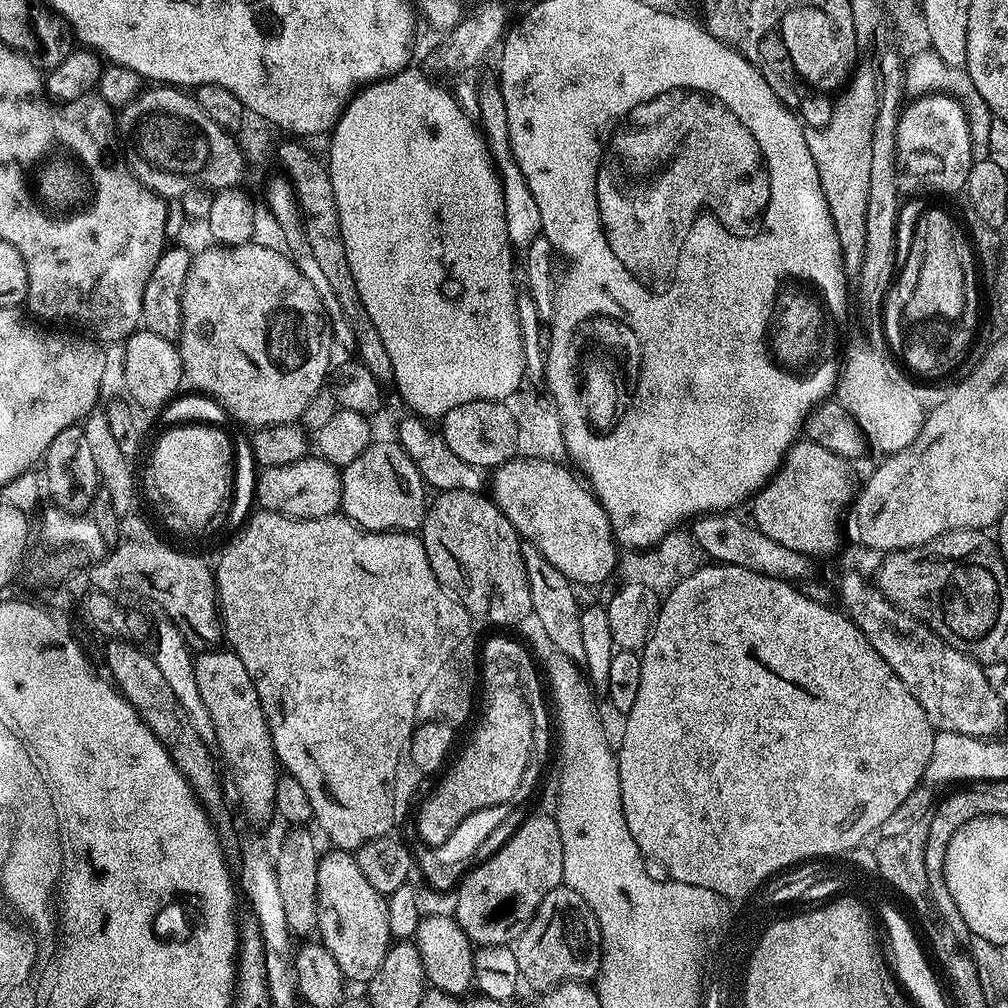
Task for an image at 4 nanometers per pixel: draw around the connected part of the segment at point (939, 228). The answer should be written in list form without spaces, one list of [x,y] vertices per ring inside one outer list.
[[[929,207],[922,217],[922,232],[924,237],[924,255],[922,272],[919,275],[918,286],[914,287],[913,296],[907,306],[907,315],[917,316],[924,320],[927,316],[941,316],[947,322],[960,319],[964,305],[964,279],[962,278],[962,258],[958,258],[956,238],[958,229],[948,212],[940,208]]]

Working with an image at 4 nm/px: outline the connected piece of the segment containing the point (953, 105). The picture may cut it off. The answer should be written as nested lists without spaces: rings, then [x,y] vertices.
[[[930,92],[915,97],[912,105],[909,103],[900,115],[896,124],[896,166],[905,185],[913,184],[926,192],[960,192],[966,178],[970,174],[970,166],[974,159],[972,142],[972,125],[965,105],[955,95],[943,92]]]

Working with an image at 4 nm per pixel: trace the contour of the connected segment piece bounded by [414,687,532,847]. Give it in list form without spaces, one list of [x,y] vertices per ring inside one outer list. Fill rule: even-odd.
[[[500,688],[488,700],[488,709],[472,736],[472,741],[464,748],[464,753],[456,760],[456,765],[440,780],[440,785],[429,794],[420,808],[420,813],[414,816],[417,837],[430,847],[437,847],[446,842],[450,834],[458,829],[463,821],[475,811],[484,807],[494,807],[496,804],[508,804],[512,795],[520,792],[522,774],[527,768],[527,762],[532,754],[532,718],[524,693],[512,688]]]

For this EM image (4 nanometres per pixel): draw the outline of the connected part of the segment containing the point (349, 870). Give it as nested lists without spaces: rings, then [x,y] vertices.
[[[343,850],[325,851],[318,866],[318,929],[324,948],[334,954],[345,981],[367,982],[378,974],[393,939],[388,921],[388,901],[358,870],[355,855]]]

